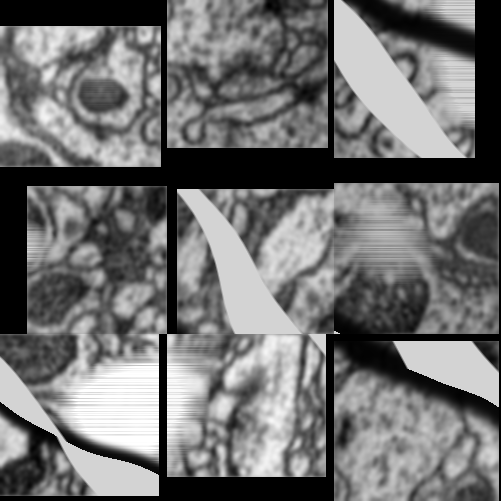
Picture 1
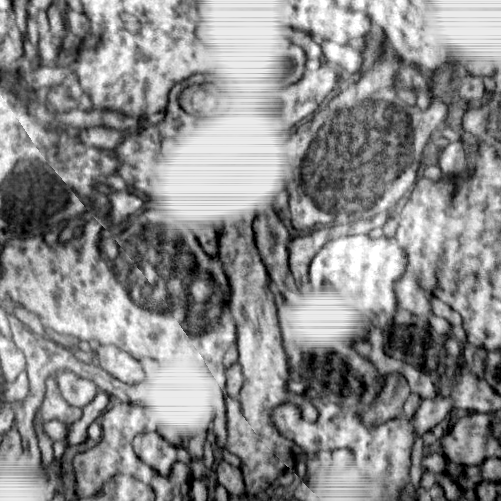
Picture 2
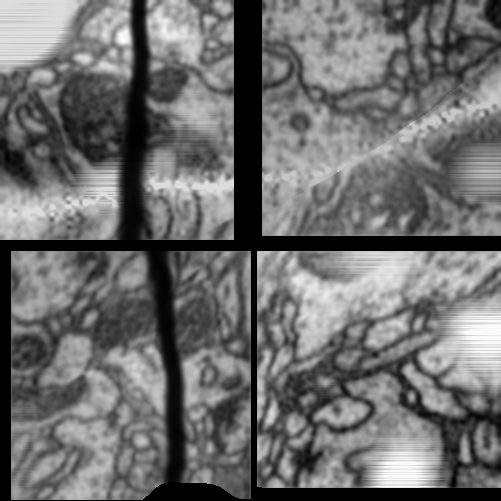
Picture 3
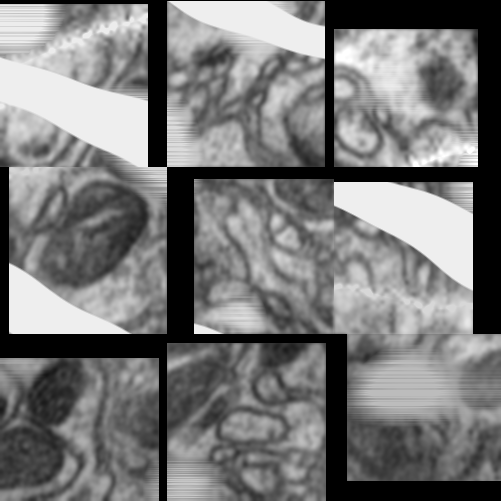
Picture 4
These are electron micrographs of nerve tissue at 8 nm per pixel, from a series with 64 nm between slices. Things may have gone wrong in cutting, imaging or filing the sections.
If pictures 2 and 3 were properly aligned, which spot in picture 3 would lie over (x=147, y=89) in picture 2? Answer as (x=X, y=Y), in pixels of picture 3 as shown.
(x=323, y=60)

